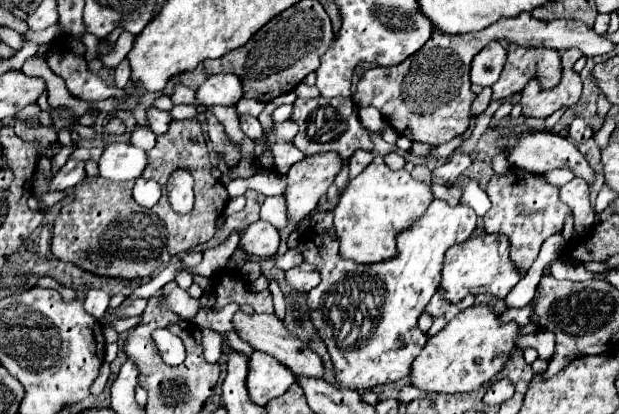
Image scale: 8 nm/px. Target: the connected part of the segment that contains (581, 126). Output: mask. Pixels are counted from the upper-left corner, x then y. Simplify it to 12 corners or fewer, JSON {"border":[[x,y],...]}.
{"border":[[584,117],[570,123],[570,137],[584,143],[592,137],[592,127]]}

